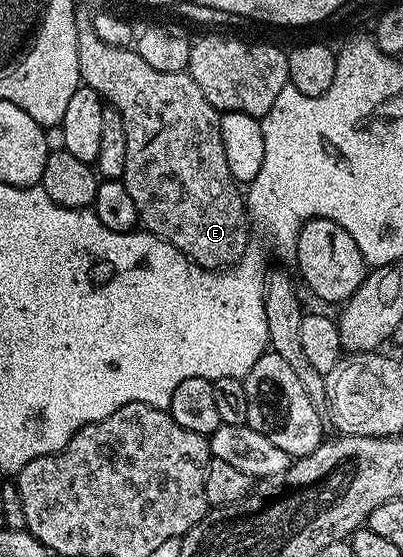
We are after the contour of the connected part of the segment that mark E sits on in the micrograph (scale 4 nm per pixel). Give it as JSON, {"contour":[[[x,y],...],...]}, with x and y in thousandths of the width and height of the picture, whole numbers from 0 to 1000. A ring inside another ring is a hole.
{"contour":[[[223,50],[196,56],[191,108],[203,153],[238,162],[310,223],[310,309],[300,325],[330,355],[345,399],[365,404],[357,408],[372,418],[437,442],[481,476],[516,487],[533,488],[591,470],[618,440],[618,384],[596,329],[568,309],[568,287],[553,284],[558,259],[548,259],[546,199],[509,180],[471,133],[442,126],[390,129],[390,122],[350,108],[333,86],[300,90],[270,83]]]}

